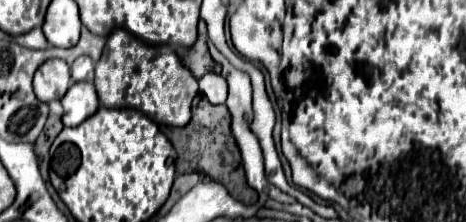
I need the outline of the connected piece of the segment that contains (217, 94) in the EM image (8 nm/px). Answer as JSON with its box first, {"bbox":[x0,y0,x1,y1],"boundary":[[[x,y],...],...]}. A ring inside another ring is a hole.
{"bbox":[199,72,227,104],"boundary":[[[213,72],[205,74],[199,80],[199,88],[209,98],[211,104],[225,104],[225,100],[227,100],[227,82],[221,74],[213,74]]]}

